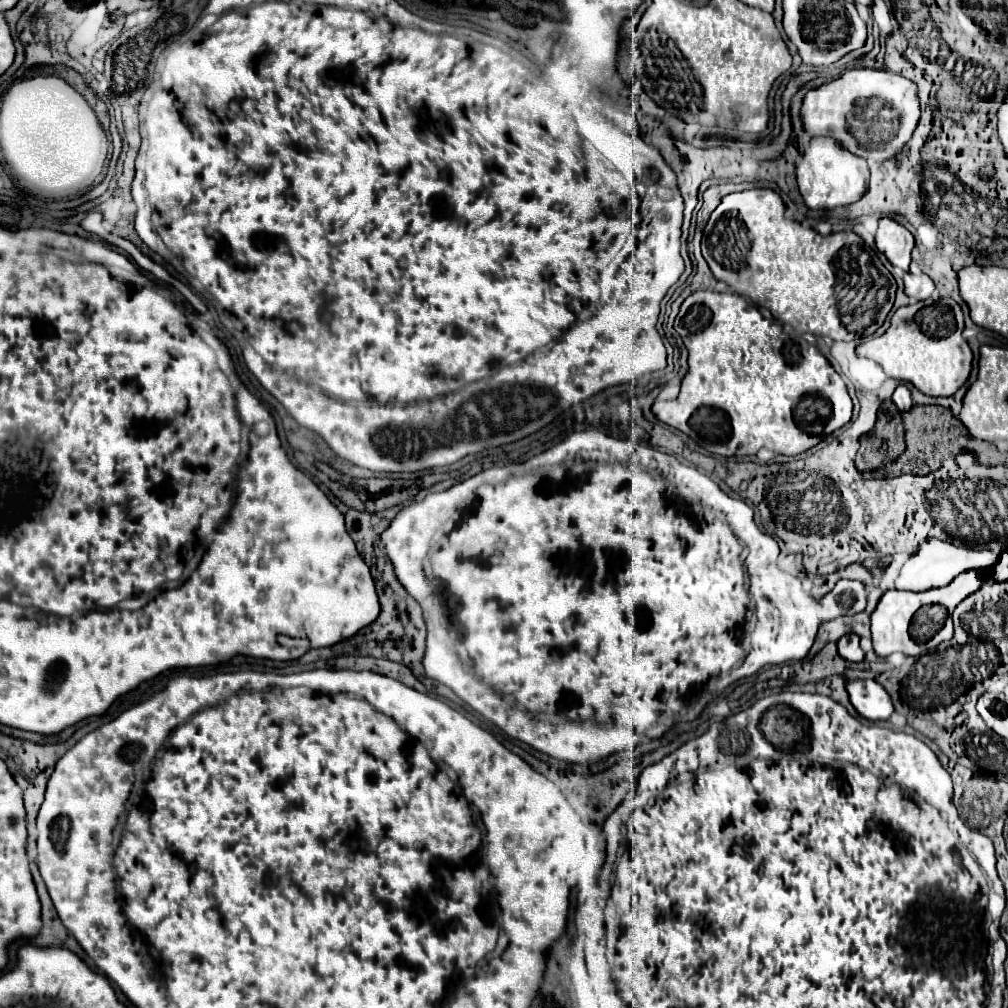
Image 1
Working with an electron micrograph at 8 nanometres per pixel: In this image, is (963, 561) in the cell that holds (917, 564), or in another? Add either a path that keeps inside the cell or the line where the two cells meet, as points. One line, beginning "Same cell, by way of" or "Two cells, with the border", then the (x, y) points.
Same cell, by way of (940, 564)

